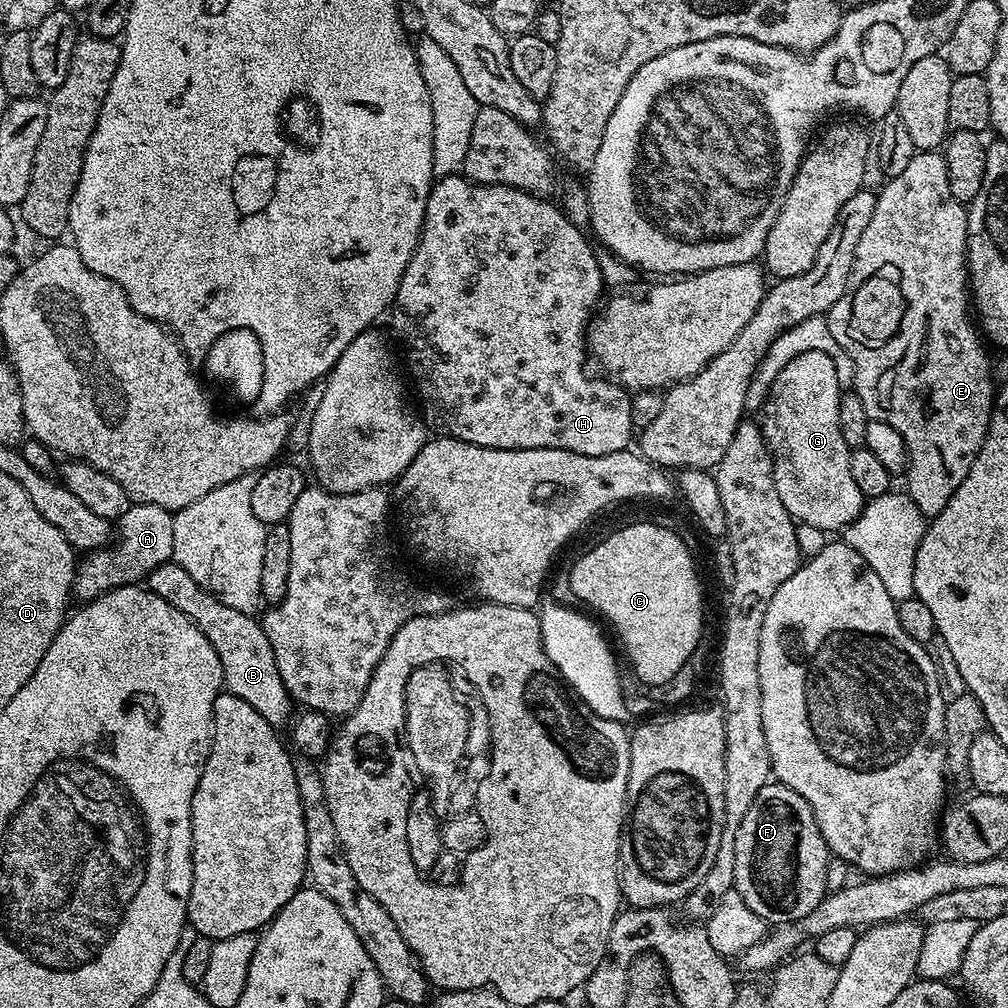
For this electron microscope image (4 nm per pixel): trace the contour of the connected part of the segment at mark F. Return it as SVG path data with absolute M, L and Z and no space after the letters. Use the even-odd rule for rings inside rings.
M769 782L762 790L758 790L758 798L754 798L754 806L750 806L746 818L742 818L742 826L738 826L738 838L734 838L734 878L736 879L734 890L738 894L742 894L742 902L746 902L746 906L750 906L750 910L754 910L754 914L758 914L769 925L792 924L796 920L806 918L806 914L810 914L810 910L814 910L814 906L818 906L818 902L823 900L828 892L826 870L829 859L828 847L818 830L818 822L810 810L806 798L802 798L802 794L790 790L782 783Z

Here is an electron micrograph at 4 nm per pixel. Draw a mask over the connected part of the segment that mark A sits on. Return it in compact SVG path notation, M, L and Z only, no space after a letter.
M133 504L118 521L114 542L95 549L76 565L76 580L72 584L75 599L80 602L96 600L103 592L121 588L127 584L139 585L154 569L172 560L174 550L173 513L162 506Z

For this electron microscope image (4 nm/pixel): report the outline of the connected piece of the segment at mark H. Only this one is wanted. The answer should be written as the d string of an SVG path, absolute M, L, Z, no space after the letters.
M463 174L439 177L428 195L424 224L420 227L420 241L396 291L394 307L390 312L392 328L404 347L408 372L416 383L416 392L420 395L421 402L424 403L422 419L431 431L433 428L433 433L453 436L462 442L470 442L483 448L557 448L587 456L623 452L631 445L628 443L631 440L633 443L634 440L634 427L631 422L632 396L603 375L588 376L584 369L586 337L594 313L601 303L600 261L597 253L592 253L592 248L588 245L589 237L584 237L580 233L583 231L550 201L551 199L534 196L531 192L505 184L474 184Z

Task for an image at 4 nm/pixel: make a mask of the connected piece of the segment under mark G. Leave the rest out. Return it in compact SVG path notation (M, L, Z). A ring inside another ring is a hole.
M806 350L778 370L762 405L762 431L772 456L774 490L793 520L820 532L839 533L847 528L866 503L862 490L850 478L852 453L838 427L841 391L834 358L822 350Z

